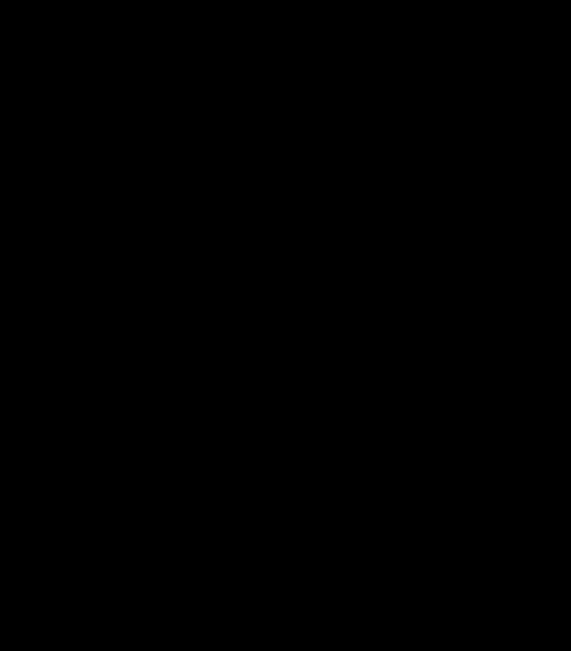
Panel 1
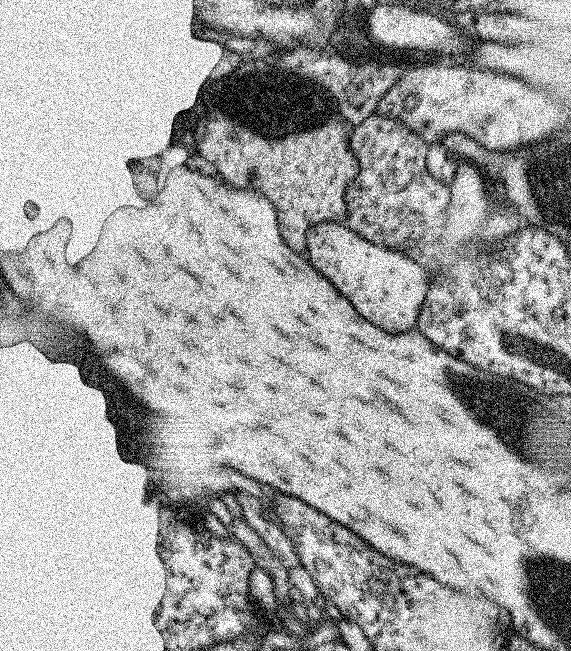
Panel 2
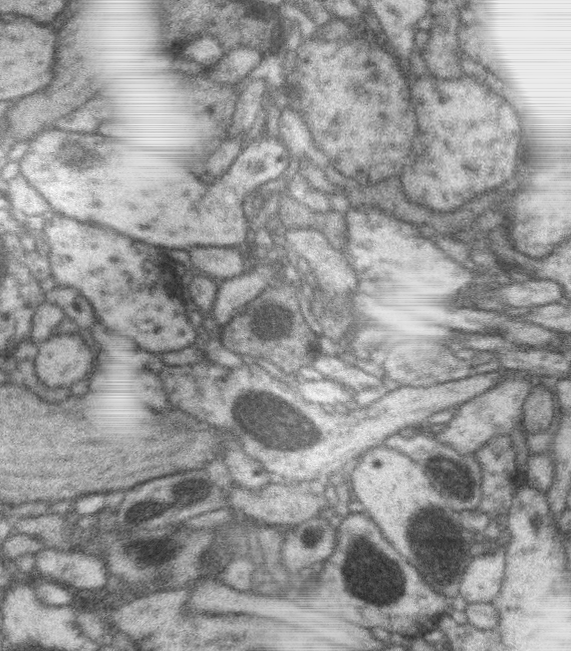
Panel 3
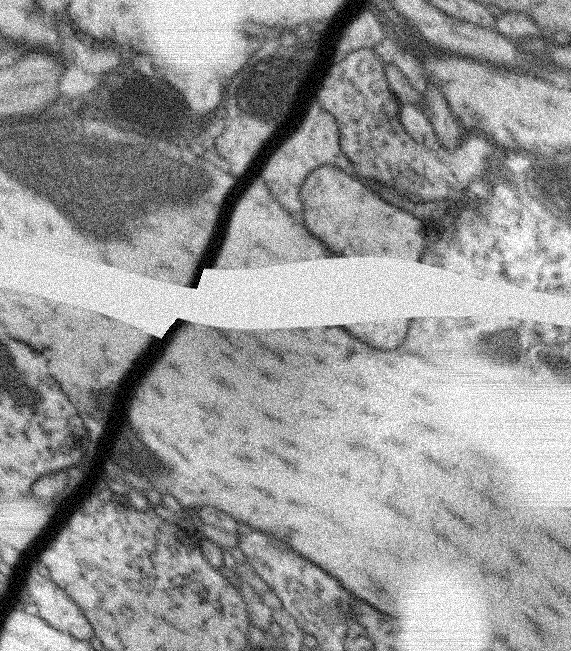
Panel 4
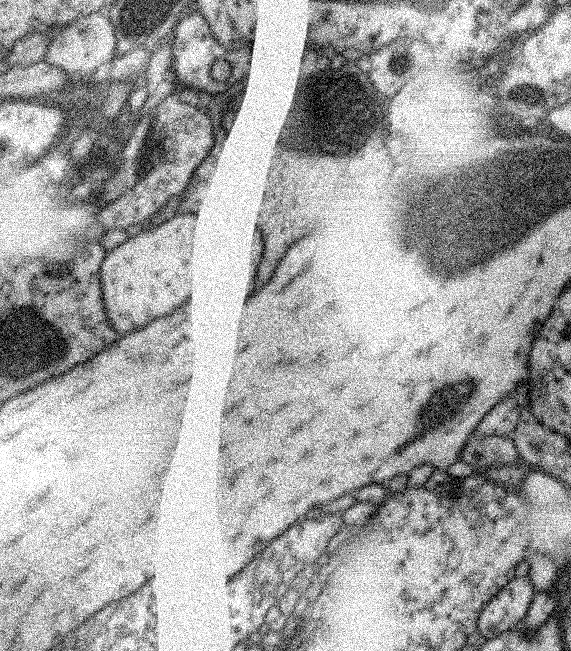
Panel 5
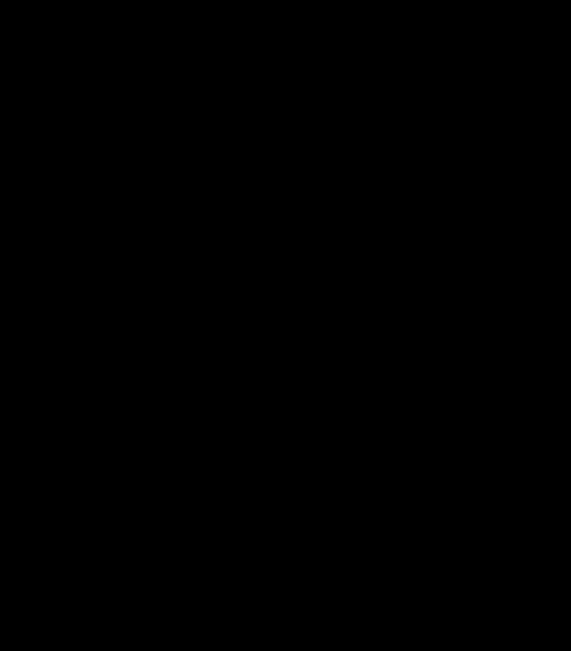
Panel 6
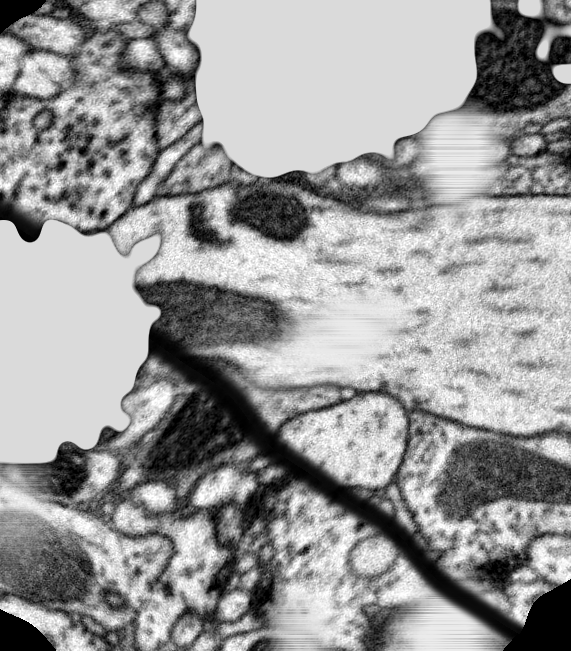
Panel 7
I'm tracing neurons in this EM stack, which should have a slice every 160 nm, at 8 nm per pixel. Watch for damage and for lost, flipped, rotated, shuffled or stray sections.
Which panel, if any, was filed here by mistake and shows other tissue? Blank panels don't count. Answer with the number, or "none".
3

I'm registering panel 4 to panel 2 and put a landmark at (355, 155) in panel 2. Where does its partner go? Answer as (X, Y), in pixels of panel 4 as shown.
(328, 100)

